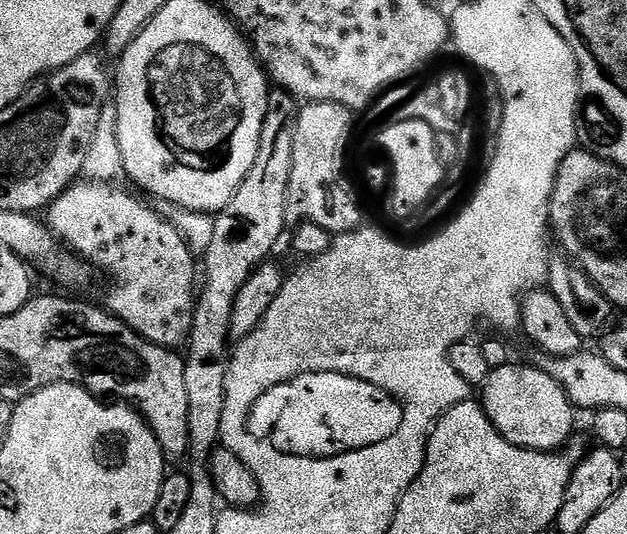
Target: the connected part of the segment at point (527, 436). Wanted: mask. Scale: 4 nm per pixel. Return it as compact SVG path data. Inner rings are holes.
M516 365L490 370L482 387L484 412L510 444L521 446L523 450L559 451L576 426L577 407L573 406L558 380L551 378L539 365Z

